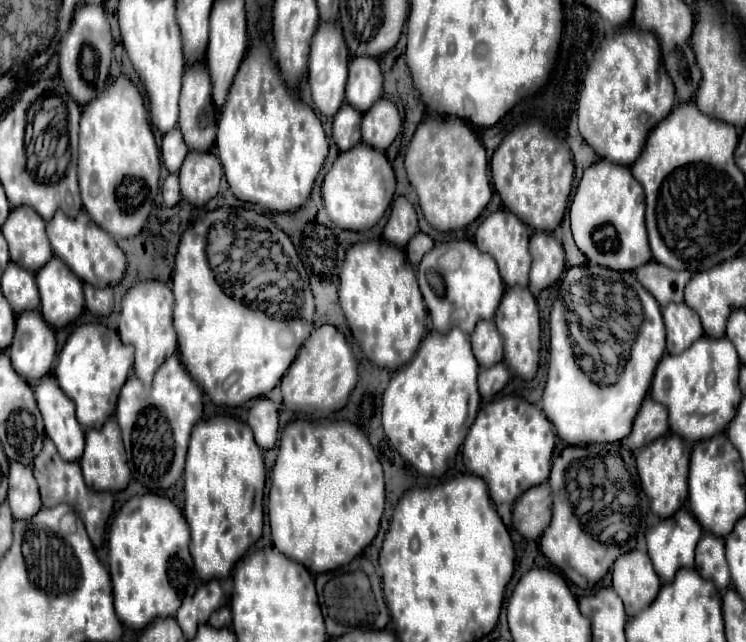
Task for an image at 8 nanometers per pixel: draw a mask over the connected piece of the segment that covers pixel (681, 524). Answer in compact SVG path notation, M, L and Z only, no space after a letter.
M681 508L671 518L661 520L655 528L651 528L647 532L647 550L649 550L651 562L655 566L655 572L659 572L659 578L663 582L671 582L679 568L691 568L693 566L695 546L697 546L701 534L703 534L703 530L701 530L699 522L691 516L691 512L687 508Z

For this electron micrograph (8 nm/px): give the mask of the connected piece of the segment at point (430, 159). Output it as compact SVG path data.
M457 116L423 120L409 142L405 168L419 196L423 216L441 232L471 224L493 196L485 148L475 132Z

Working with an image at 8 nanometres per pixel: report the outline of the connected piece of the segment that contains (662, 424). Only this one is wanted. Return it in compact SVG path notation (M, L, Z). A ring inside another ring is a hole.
M647 396L643 400L643 406L641 406L635 422L633 422L633 430L627 438L627 446L631 450L641 448L667 432L669 432L667 408L659 402L655 402L651 396Z

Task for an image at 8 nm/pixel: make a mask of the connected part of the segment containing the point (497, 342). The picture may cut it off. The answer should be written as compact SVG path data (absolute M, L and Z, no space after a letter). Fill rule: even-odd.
M493 320L477 322L471 334L471 344L481 368L489 368L503 360L503 338L499 336Z

